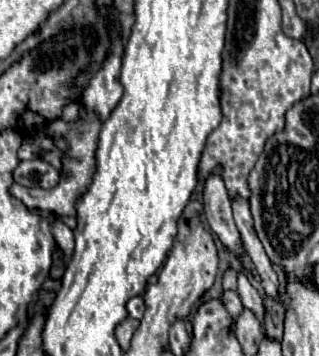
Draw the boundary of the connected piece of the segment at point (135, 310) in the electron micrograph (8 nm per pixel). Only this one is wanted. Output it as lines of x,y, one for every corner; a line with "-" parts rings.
136,295
136,297
132,297
132,299
126,303
126,309
128,309
128,315
130,315
130,317
134,317
134,319
142,319
146,307
144,307
142,297

